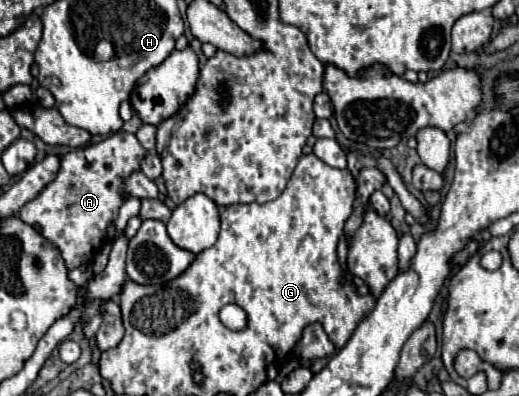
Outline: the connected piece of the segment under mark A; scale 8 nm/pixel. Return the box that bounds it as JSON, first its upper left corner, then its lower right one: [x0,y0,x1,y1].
[20,129,146,269]

